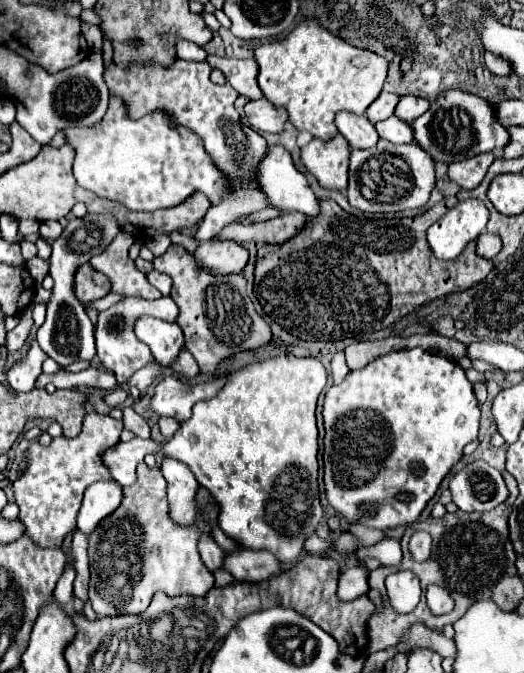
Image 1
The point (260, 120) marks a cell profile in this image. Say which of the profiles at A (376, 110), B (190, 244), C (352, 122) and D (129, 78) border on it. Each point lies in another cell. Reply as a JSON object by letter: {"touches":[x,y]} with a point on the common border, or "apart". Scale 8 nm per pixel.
{"A":"apart","B":"apart","C":"apart","D":{"touches":[248,125]}}

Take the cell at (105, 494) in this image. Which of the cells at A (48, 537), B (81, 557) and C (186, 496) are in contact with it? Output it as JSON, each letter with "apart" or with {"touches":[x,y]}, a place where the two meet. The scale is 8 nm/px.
{"A":{"touches":[83,494]},"B":{"touches":[83,532]},"C":"apart"}

